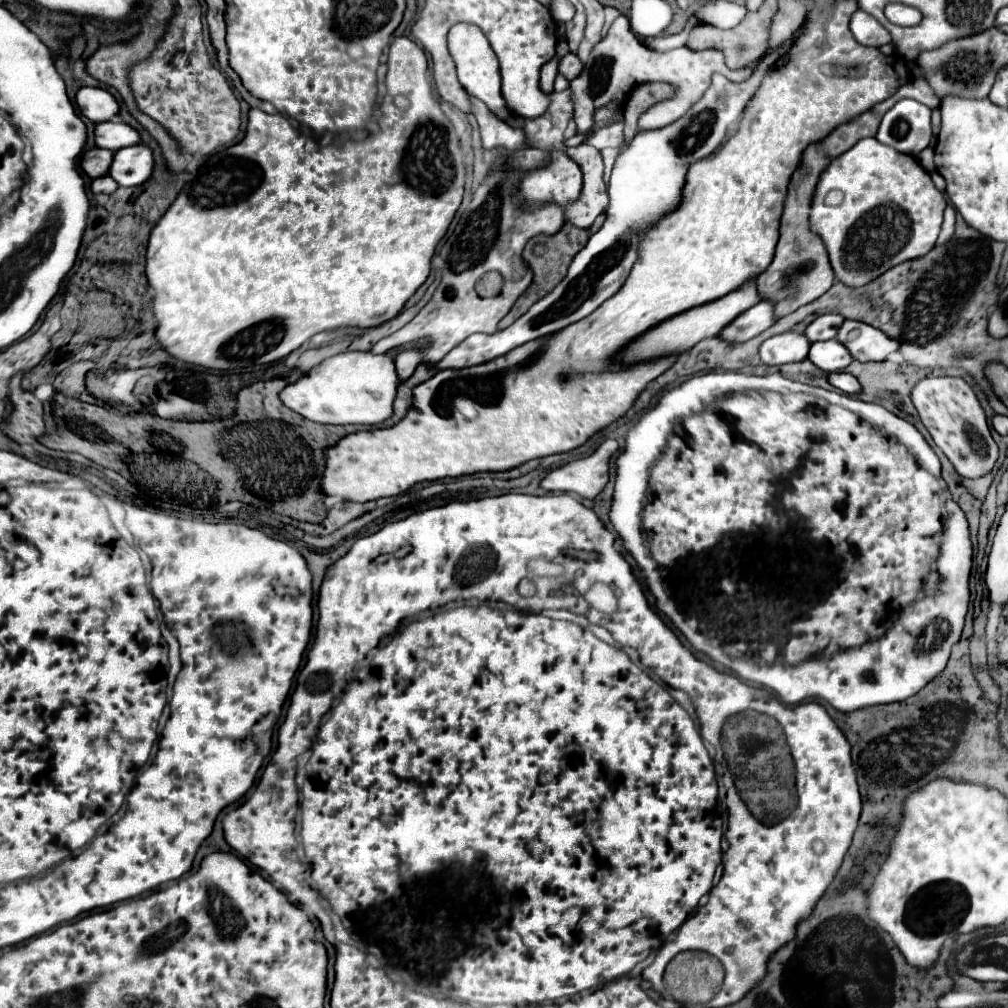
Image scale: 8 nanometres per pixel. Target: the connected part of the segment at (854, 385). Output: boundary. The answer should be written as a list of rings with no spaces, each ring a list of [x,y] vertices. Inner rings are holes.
[[[838,371],[838,373],[830,373],[830,383],[848,393],[848,395],[858,395],[860,393],[860,383],[856,381],[856,377],[852,377],[850,373],[844,373],[844,371]]]

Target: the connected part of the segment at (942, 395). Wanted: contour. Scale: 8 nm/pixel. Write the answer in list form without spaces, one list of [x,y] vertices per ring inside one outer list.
[[[926,377],[912,389],[912,403],[920,421],[932,435],[934,443],[944,451],[954,469],[962,477],[982,477],[992,471],[998,459],[998,445],[994,443],[984,409],[972,385],[962,377]]]

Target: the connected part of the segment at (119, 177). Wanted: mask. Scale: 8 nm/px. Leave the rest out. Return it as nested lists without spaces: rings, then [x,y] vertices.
[[[140,143],[118,149],[112,157],[108,175],[114,181],[118,181],[120,187],[136,187],[142,185],[152,175],[152,167],[154,167],[152,151]]]

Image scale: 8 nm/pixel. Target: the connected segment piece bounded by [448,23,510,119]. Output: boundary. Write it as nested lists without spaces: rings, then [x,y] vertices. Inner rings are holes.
[[[458,23],[450,29],[448,33],[448,47],[450,47],[450,55],[456,63],[456,71],[458,71],[458,79],[460,83],[466,87],[466,91],[474,97],[478,97],[480,101],[484,101],[488,105],[488,109],[498,117],[498,119],[508,119],[510,111],[504,105],[502,93],[500,93],[500,69],[498,69],[498,61],[496,55],[492,53],[492,47],[488,45],[488,39],[484,37],[484,33],[480,33],[480,27],[470,25],[470,23]]]

